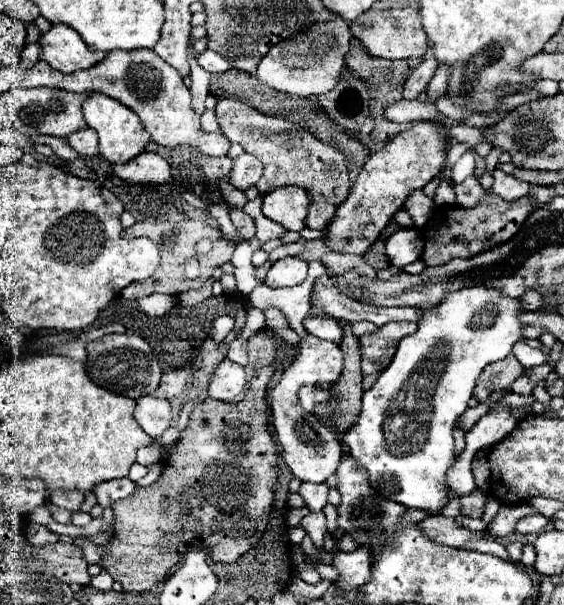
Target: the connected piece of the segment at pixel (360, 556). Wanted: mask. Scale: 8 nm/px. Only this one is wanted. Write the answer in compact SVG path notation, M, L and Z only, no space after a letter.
M358 547L352 553L336 553L332 565L342 575L342 579L336 581L342 589L362 587L362 583L370 581L370 551L366 551L366 547Z

